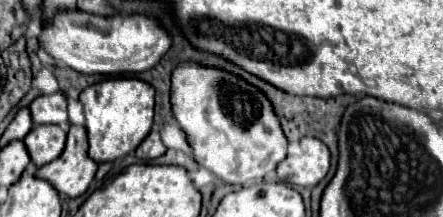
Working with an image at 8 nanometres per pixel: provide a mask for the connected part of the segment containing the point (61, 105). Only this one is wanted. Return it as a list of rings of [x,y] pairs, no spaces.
[[[56,90],[54,94],[42,94],[32,104],[32,118],[34,124],[68,124],[68,112],[66,112],[66,94],[62,90]]]

